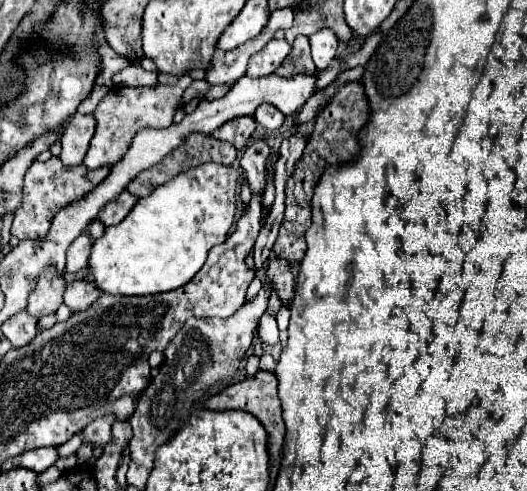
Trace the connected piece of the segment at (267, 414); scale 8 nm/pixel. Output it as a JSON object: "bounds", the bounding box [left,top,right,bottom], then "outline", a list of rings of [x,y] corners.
{"bounds":[205,371,285,463],"outline":[[[259,371],[255,377],[249,377],[249,379],[243,379],[241,383],[235,383],[227,389],[223,389],[221,393],[213,395],[207,403],[205,403],[207,409],[213,409],[213,411],[223,411],[223,409],[241,409],[241,411],[247,411],[247,413],[253,413],[261,425],[265,427],[265,431],[269,433],[269,463],[273,463],[279,455],[281,455],[281,447],[283,447],[283,437],[285,437],[285,423],[283,423],[283,417],[281,417],[281,401],[277,397],[277,377],[275,373],[269,373],[269,371]]]}

